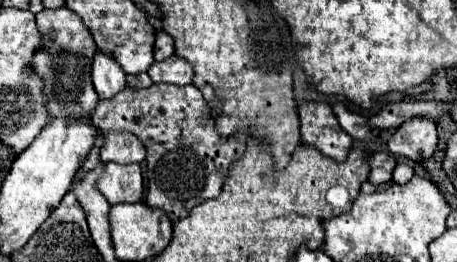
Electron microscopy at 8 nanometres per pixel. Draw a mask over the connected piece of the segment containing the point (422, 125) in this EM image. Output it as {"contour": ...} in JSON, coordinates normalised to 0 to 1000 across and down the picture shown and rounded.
{"contour":[[[932,443],[893,450],[849,534],[849,565],[858,588],[875,588],[910,618],[941,603],[954,573],[954,466]]]}

